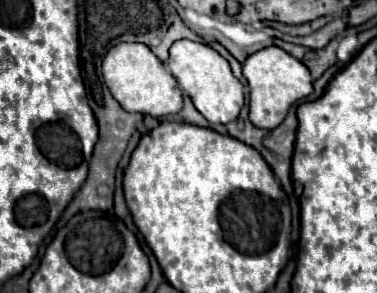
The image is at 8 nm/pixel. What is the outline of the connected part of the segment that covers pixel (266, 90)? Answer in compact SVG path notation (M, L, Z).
M265 47L247 57L243 75L249 83L249 121L259 129L275 129L285 119L289 107L313 93L313 79L309 69L279 47Z

